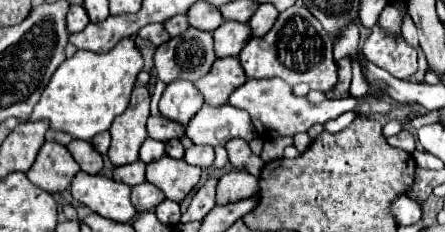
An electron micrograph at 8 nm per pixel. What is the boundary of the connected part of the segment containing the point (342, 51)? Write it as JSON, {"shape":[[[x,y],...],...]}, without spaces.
{"shape":[[[351,23],[335,41],[335,61],[339,61],[345,55],[351,55],[353,59],[357,59],[357,45],[359,45],[359,27],[355,23]]]}

